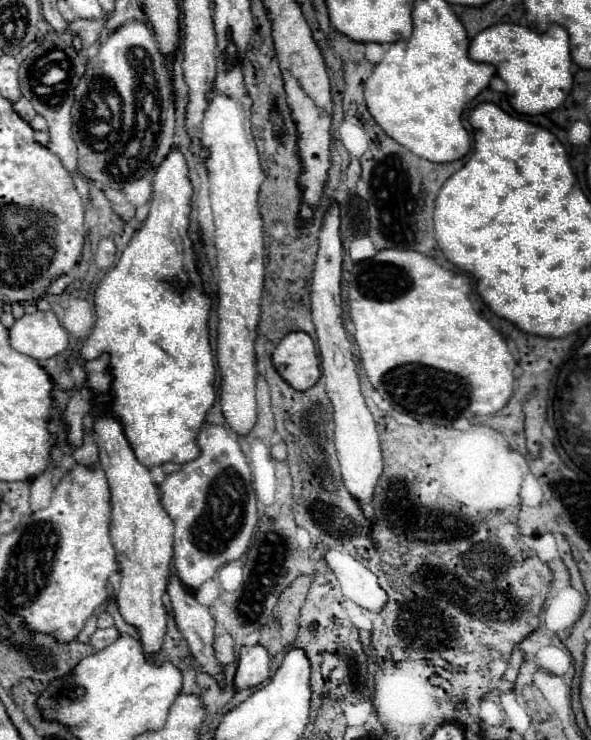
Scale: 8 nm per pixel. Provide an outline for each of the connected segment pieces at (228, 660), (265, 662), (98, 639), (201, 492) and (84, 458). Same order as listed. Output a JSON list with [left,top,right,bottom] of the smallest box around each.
[[214,634,236,664],[234,644,272,690],[90,626,120,650],[160,424,258,590],[74,426,98,464]]

